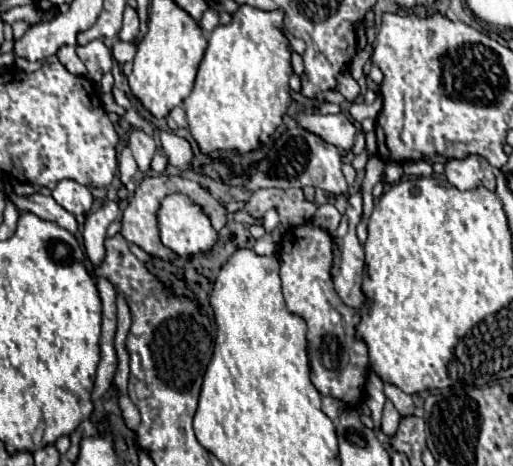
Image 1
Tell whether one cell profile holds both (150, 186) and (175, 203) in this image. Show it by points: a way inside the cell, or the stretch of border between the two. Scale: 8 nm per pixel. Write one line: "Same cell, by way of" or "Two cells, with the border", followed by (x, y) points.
Two cells, with the border (161, 240), (156, 224), (156, 210), (159, 209), (160, 202), (168, 194), (182, 193), (187, 195), (197, 205), (203, 206), (211, 221)

